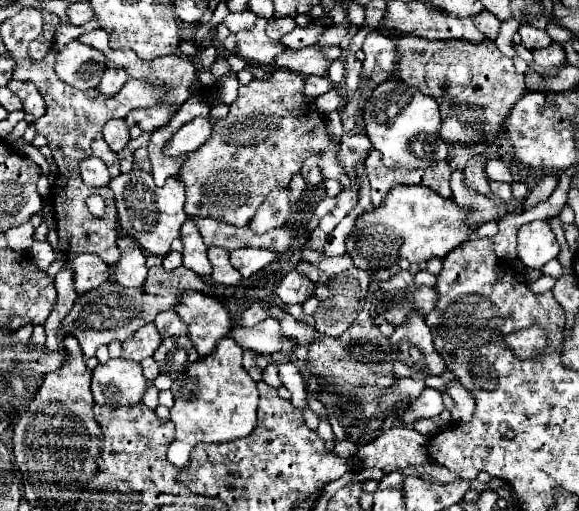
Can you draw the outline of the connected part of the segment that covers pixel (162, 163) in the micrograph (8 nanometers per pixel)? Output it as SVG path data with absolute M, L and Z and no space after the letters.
M163 128L155 130L151 134L151 140L149 140L149 146L147 146L147 152L149 152L149 160L151 160L151 166L153 166L153 178L155 178L155 184L157 186L163 186L165 180L169 176L177 176L179 172L179 166L185 162L185 158L167 158L163 156L161 148L163 148L163 136L171 136L169 130L163 132Z

